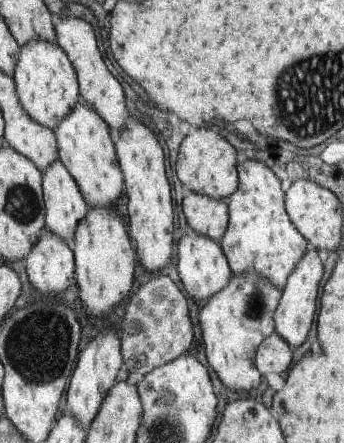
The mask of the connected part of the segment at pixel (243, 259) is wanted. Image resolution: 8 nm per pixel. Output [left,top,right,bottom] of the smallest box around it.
[220,159,308,290]

